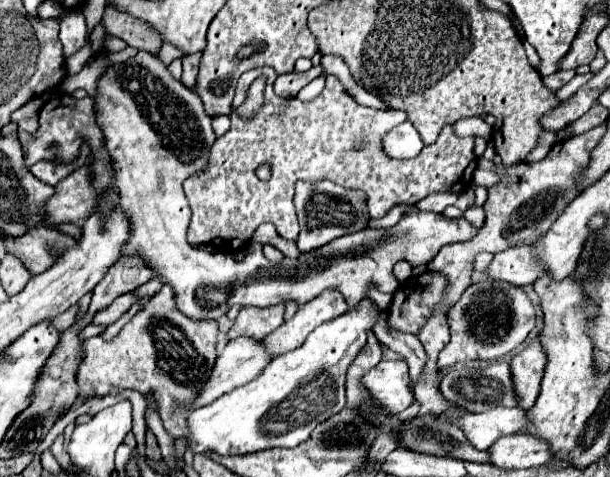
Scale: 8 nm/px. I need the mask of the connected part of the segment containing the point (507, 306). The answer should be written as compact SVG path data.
M479 280L469 284L461 298L449 308L449 344L437 356L437 368L449 368L469 360L497 360L515 350L535 326L535 308L521 286L501 280Z

